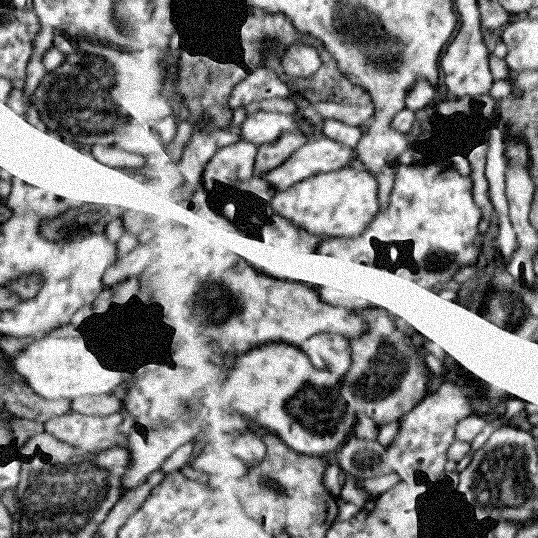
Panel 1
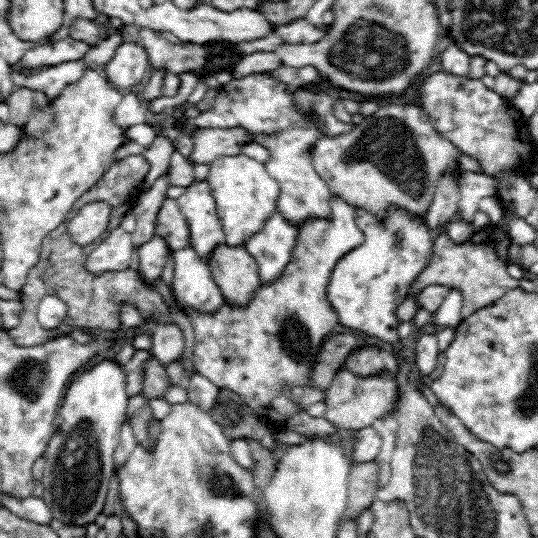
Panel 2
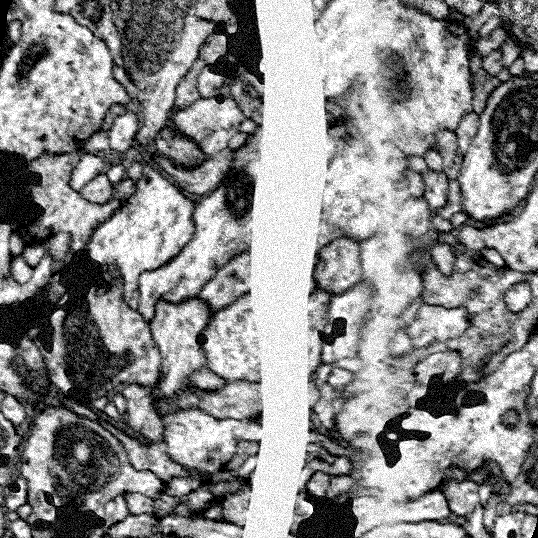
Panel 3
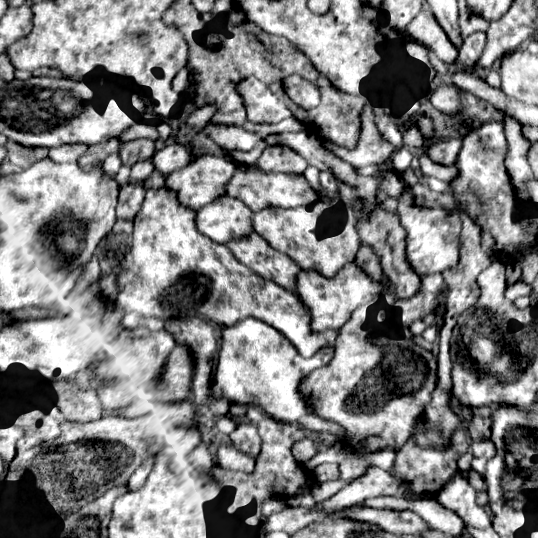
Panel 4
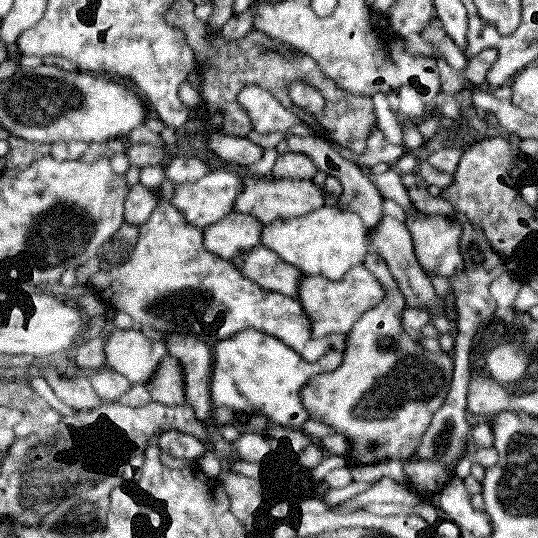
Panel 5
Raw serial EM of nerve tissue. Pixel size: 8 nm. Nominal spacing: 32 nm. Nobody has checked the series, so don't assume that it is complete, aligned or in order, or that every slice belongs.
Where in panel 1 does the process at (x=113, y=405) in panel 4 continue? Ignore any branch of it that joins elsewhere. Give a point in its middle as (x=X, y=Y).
(x=104, y=405)

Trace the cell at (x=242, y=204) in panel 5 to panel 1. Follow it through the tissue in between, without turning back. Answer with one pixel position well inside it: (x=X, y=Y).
(x=318, y=156)

